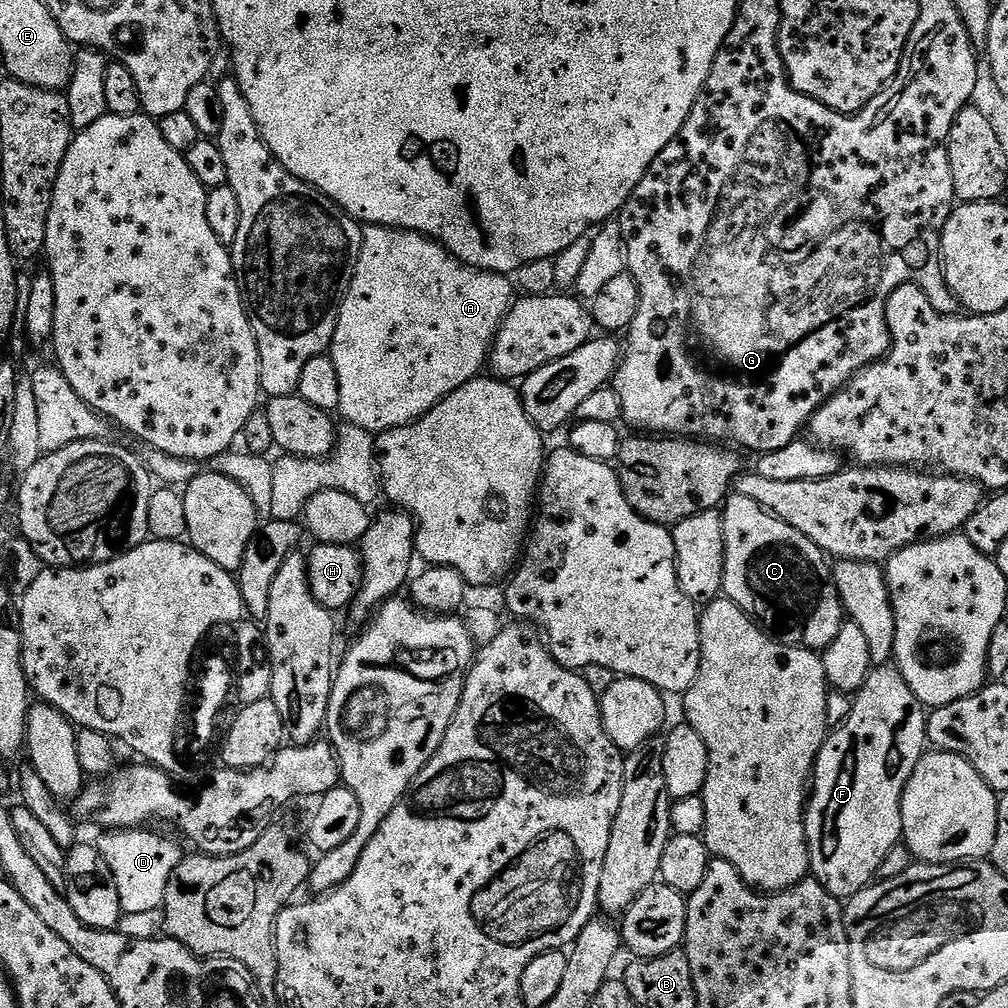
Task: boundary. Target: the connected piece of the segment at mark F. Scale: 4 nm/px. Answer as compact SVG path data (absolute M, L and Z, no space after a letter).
M895 663L877 664L873 667L868 680L860 687L860 691L855 693L852 709L848 712L848 717L844 720L844 725L840 729L833 731L828 739L824 741L822 750L816 759L814 769L814 783L810 788L810 799L806 804L804 813L804 833L808 839L808 863L811 875L830 894L834 894L842 902L851 900L854 894L858 894L869 884L877 879L882 858L894 850L894 846L901 843L904 831L902 830L902 794L909 778L914 774L914 766L924 757L926 745L928 744L928 716L926 709L921 704L920 699L910 690L906 678L902 678L899 668Z

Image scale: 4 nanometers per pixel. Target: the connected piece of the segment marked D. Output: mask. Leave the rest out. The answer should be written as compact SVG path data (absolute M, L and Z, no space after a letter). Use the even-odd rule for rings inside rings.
M144 828L106 830L95 839L96 849L110 866L114 882L117 883L121 911L141 913L161 909L165 898L166 883L170 874L179 866L184 857L184 850L168 838Z

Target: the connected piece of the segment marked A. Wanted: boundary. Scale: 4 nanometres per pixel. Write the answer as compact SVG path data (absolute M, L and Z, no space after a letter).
M381 224L367 225L362 231L362 250L356 259L352 281L344 301L340 303L340 313L330 349L334 370L338 370L339 415L344 415L343 419L347 423L357 424L369 434L379 434L390 428L401 428L414 423L419 416L425 416L439 400L446 399L454 390L466 386L466 382L475 380L485 371L489 363L492 343L496 341L500 323L508 315L509 307L514 300L508 280L507 275L498 272L481 272L478 268L471 268L469 264L455 260L444 245L420 232L407 232L404 228L387 228Z

